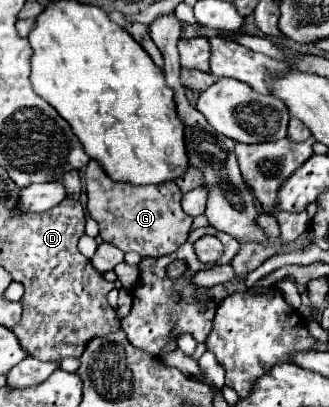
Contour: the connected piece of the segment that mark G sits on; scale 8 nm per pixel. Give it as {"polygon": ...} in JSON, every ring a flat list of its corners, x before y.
{"polygon":[[90,160,84,178,88,192,88,214,98,222,104,242,120,248,122,252,136,252,142,258,160,258,178,250,188,238,194,218,182,210,182,192,174,182,158,186,112,182,94,160]]}

